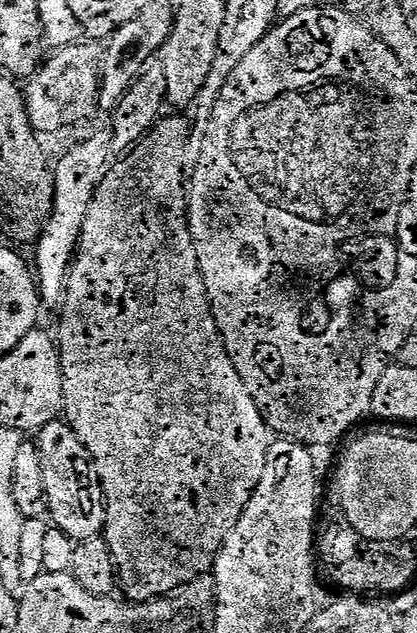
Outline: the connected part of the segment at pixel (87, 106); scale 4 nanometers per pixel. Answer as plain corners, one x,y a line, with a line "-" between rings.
91,43
71,44
53,51
23,85
28,123
37,133
44,134
44,132
56,132
59,128
68,128
71,124
86,119
95,108
98,108
100,62
98,52
92,48
95,47

